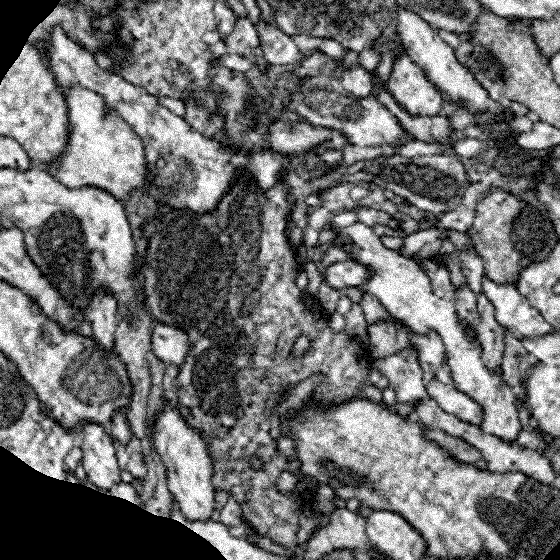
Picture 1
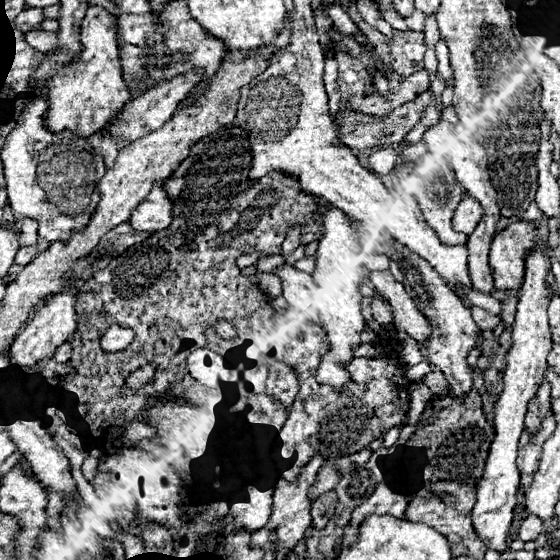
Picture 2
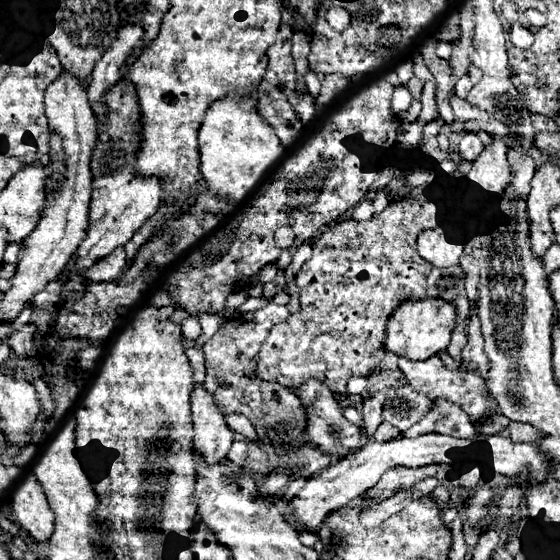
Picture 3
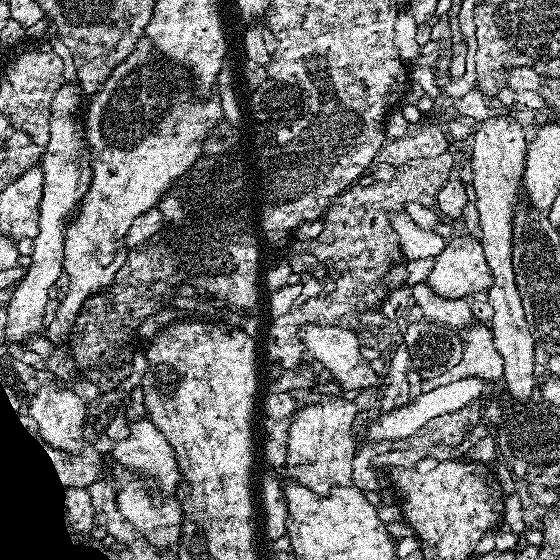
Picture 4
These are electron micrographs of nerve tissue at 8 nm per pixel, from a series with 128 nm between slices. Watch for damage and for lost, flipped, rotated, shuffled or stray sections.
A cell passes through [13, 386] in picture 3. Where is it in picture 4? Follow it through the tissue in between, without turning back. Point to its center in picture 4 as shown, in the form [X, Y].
[59, 411]

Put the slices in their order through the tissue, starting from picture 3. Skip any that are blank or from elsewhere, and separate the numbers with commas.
3, 4, 1, 2

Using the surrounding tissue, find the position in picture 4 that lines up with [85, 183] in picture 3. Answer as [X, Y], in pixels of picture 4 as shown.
[94, 153]

